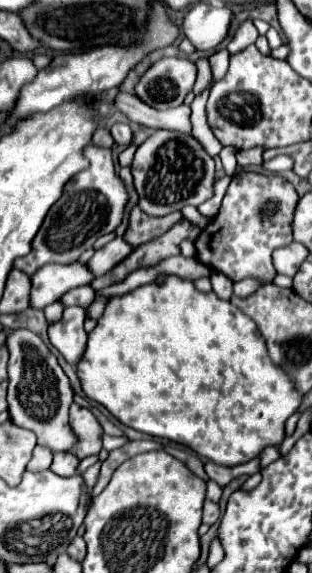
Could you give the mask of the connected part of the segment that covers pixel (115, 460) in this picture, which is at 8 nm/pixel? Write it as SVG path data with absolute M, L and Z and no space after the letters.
M135 440L135 442L127 442L125 446L109 452L107 460L103 462L101 466L101 474L99 474L99 480L97 484L93 486L93 496L97 496L111 480L111 474L115 472L117 466L121 466L125 460L133 458L135 454L141 454L141 452L149 452L149 450L161 450L161 444L155 442L155 440Z

